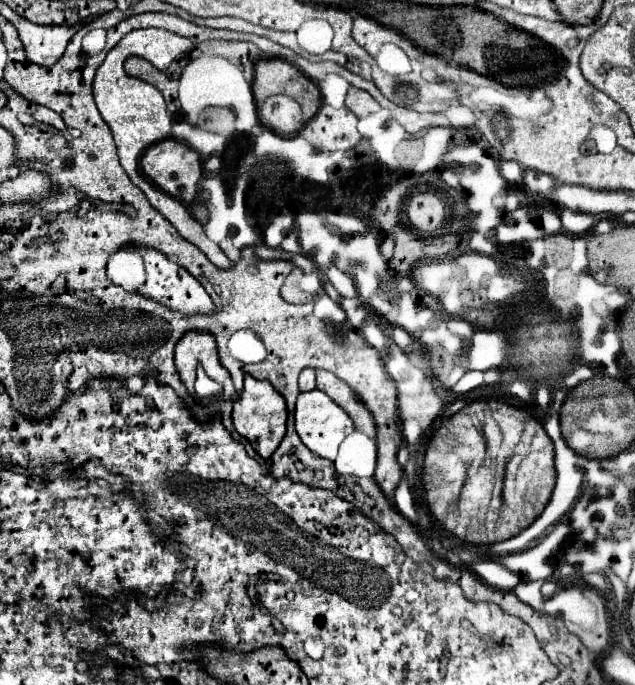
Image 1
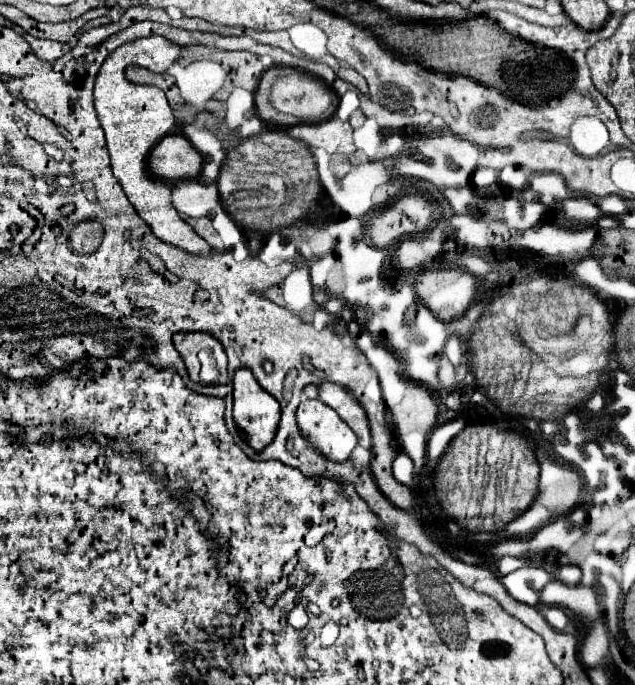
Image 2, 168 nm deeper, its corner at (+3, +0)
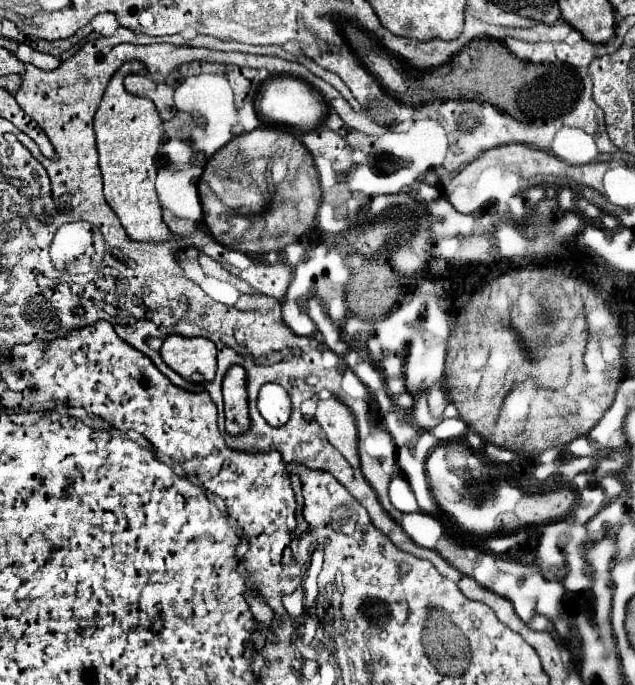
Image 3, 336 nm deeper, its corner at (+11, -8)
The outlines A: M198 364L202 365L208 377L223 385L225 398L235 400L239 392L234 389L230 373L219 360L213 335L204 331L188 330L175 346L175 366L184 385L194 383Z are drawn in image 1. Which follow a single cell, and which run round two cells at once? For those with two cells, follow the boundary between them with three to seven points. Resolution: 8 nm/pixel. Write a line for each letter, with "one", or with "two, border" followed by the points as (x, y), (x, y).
A: one

